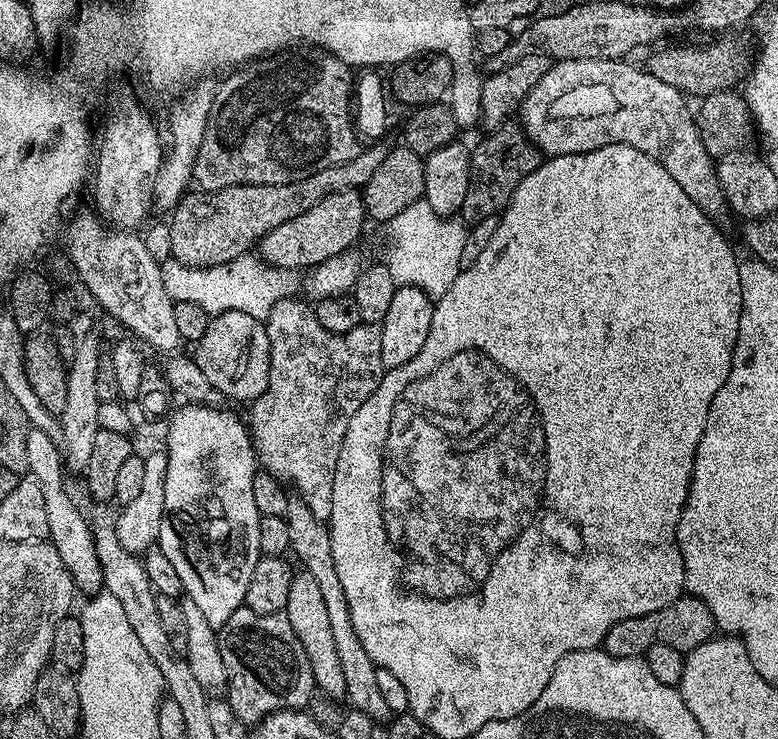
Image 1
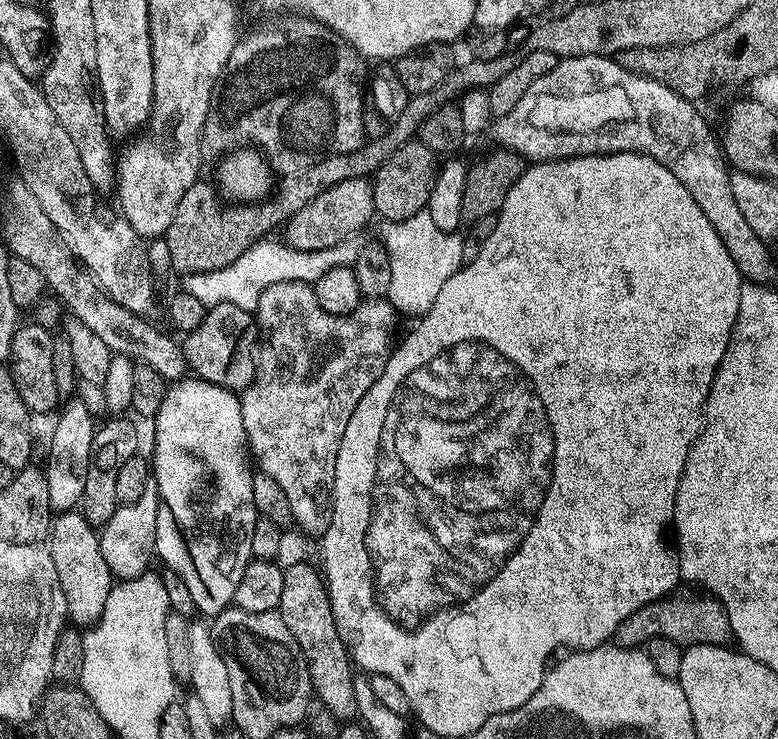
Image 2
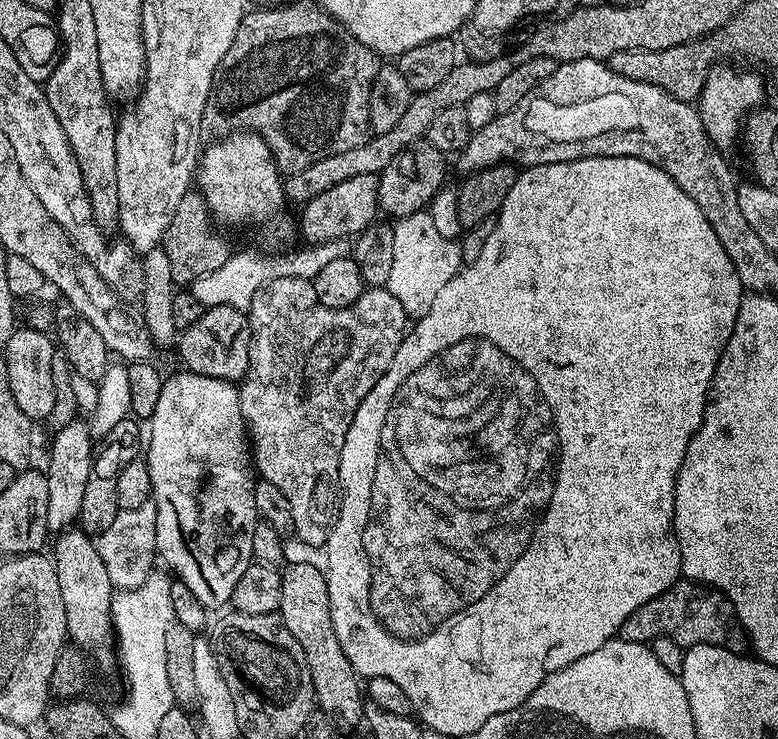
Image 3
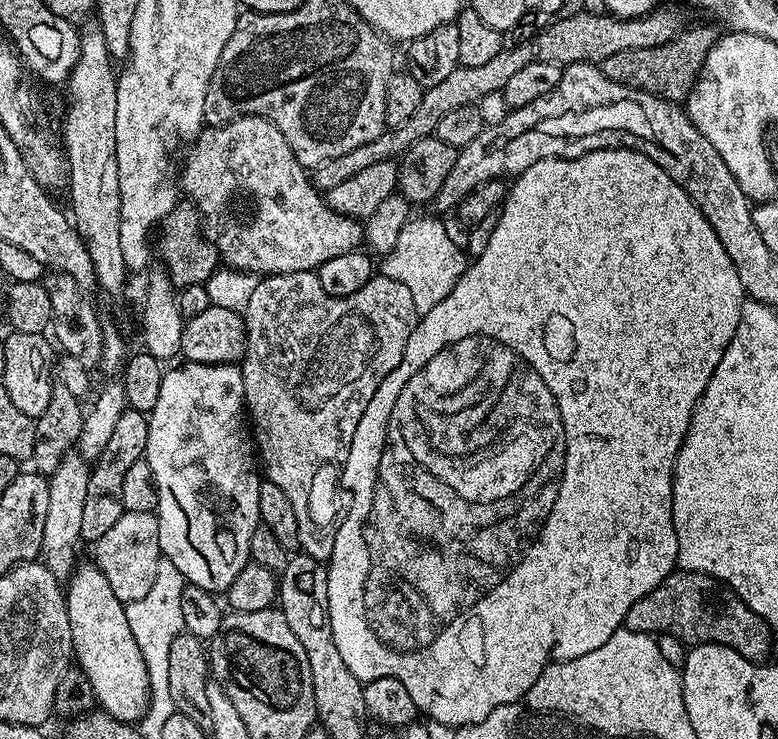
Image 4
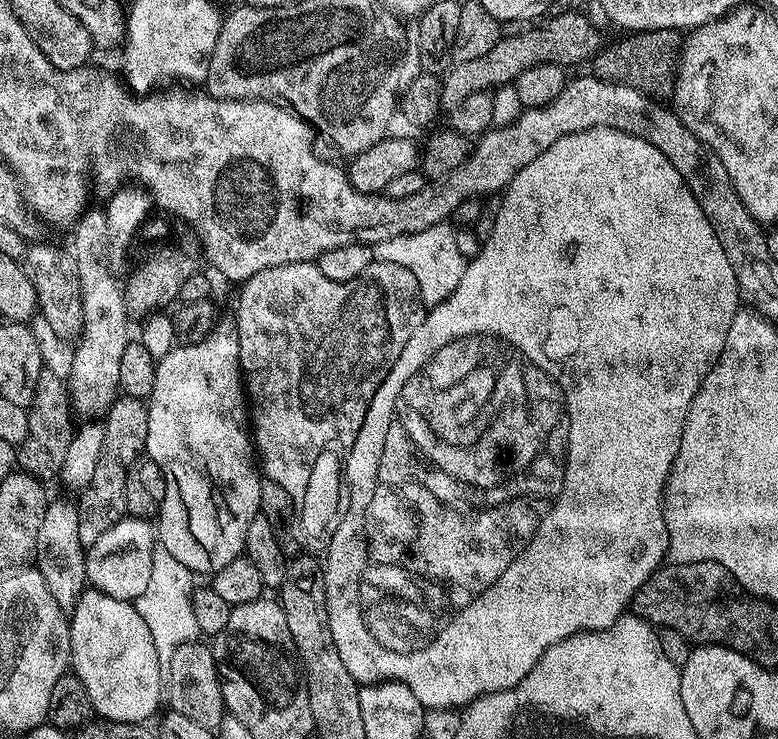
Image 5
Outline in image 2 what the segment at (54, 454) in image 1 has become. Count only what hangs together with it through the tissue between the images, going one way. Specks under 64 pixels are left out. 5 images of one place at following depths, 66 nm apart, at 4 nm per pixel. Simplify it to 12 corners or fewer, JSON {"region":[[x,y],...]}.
{"region":[[78,510],[46,541],[69,619],[96,623],[114,583],[99,533]]}

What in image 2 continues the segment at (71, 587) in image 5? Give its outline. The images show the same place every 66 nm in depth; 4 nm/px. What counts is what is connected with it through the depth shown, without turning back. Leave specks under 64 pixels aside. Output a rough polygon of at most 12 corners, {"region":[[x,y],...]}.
{"region":[[79,398],[59,409],[46,475],[57,513],[84,499],[98,420]]}

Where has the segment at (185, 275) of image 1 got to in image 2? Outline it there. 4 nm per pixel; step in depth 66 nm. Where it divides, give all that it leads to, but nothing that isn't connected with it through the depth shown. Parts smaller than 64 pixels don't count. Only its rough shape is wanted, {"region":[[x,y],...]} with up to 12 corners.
{"region":[[363,235],[330,250],[265,238],[222,270],[184,276],[203,304],[255,313],[280,282],[315,285],[355,265]]}

